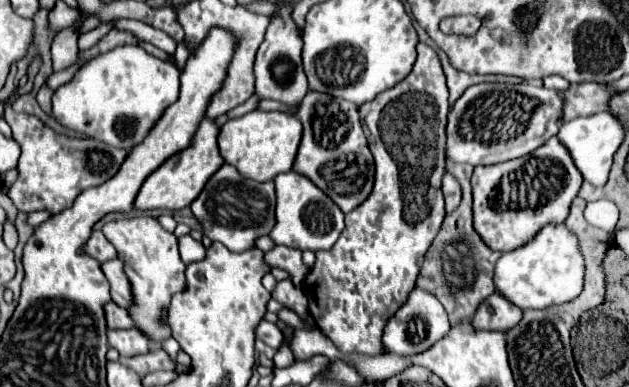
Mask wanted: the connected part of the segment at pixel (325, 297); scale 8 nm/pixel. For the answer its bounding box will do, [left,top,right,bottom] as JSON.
[304,44,448,356]

